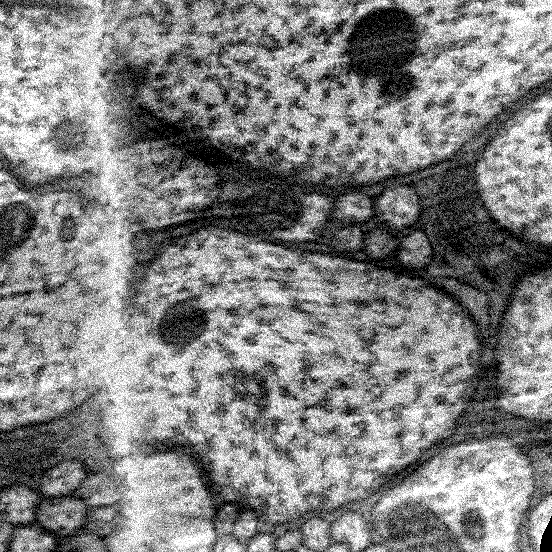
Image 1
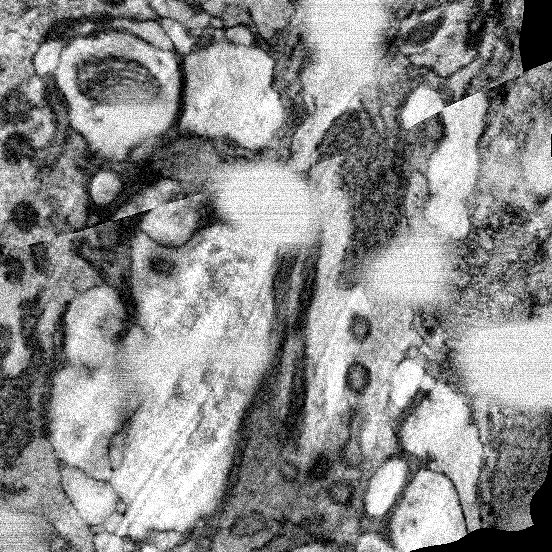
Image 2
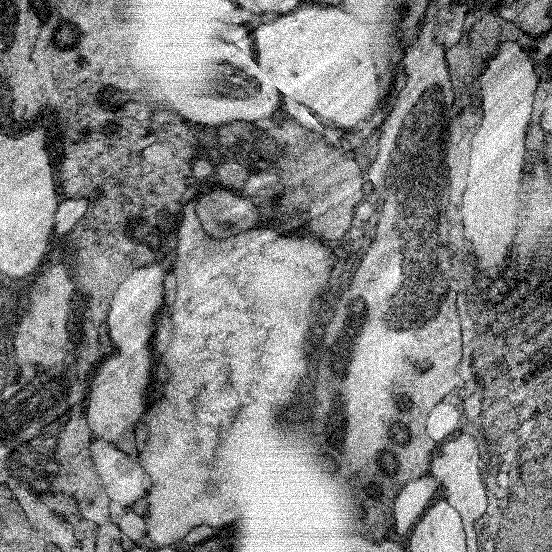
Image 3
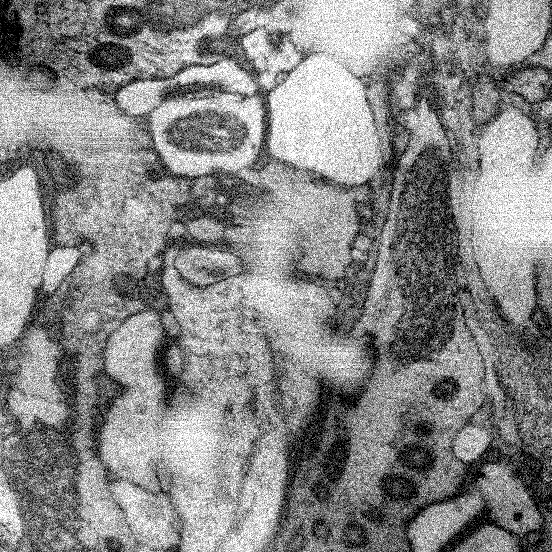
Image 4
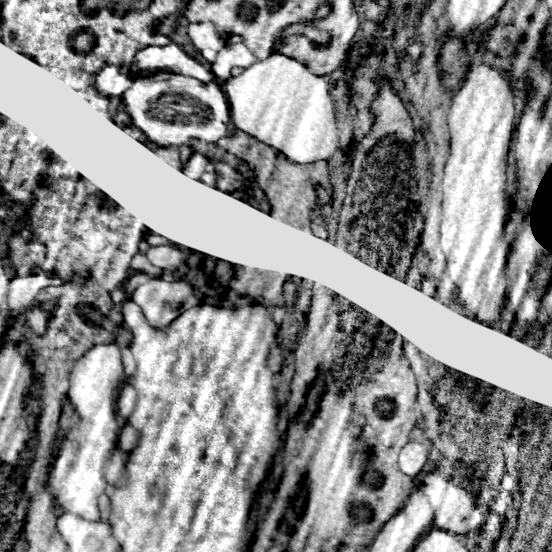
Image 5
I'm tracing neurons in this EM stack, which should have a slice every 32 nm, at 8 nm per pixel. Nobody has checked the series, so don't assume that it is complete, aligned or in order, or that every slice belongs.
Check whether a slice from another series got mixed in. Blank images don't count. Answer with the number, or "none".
1

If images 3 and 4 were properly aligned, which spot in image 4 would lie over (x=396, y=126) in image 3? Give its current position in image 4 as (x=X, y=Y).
(x=402, y=183)

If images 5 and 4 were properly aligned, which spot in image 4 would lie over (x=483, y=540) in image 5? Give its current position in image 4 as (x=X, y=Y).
(x=535, y=540)

